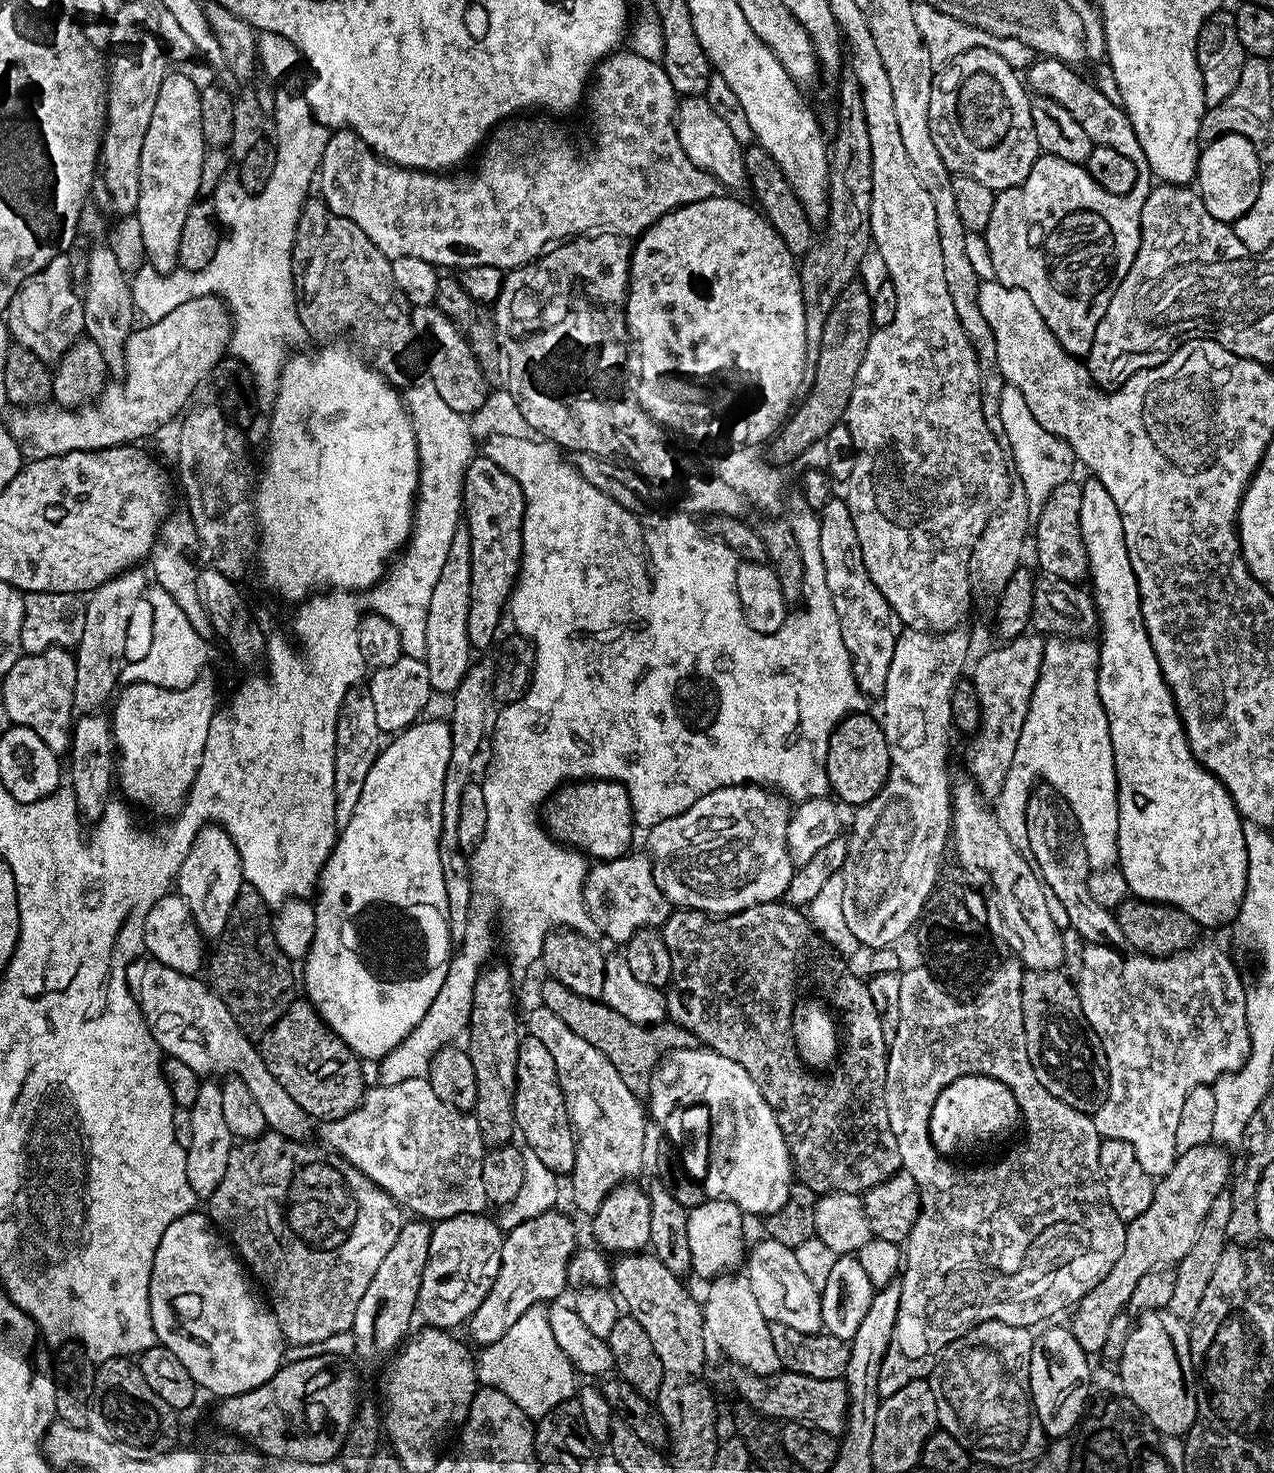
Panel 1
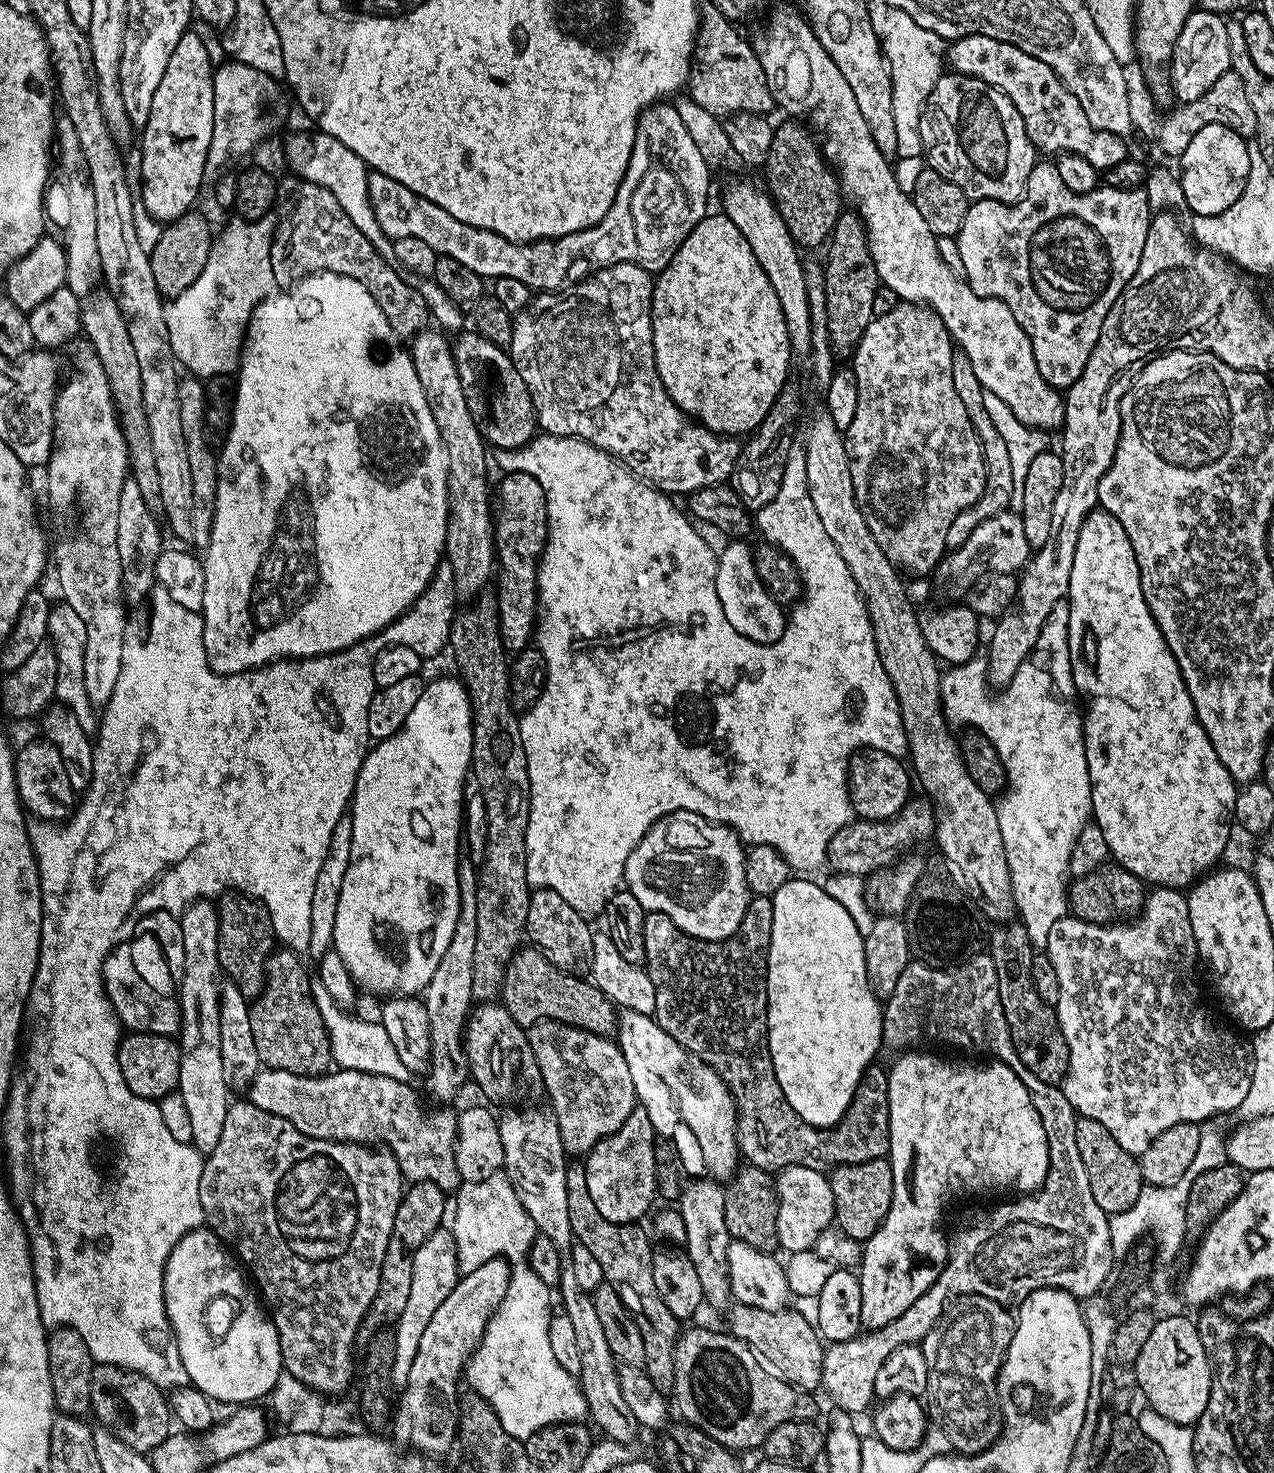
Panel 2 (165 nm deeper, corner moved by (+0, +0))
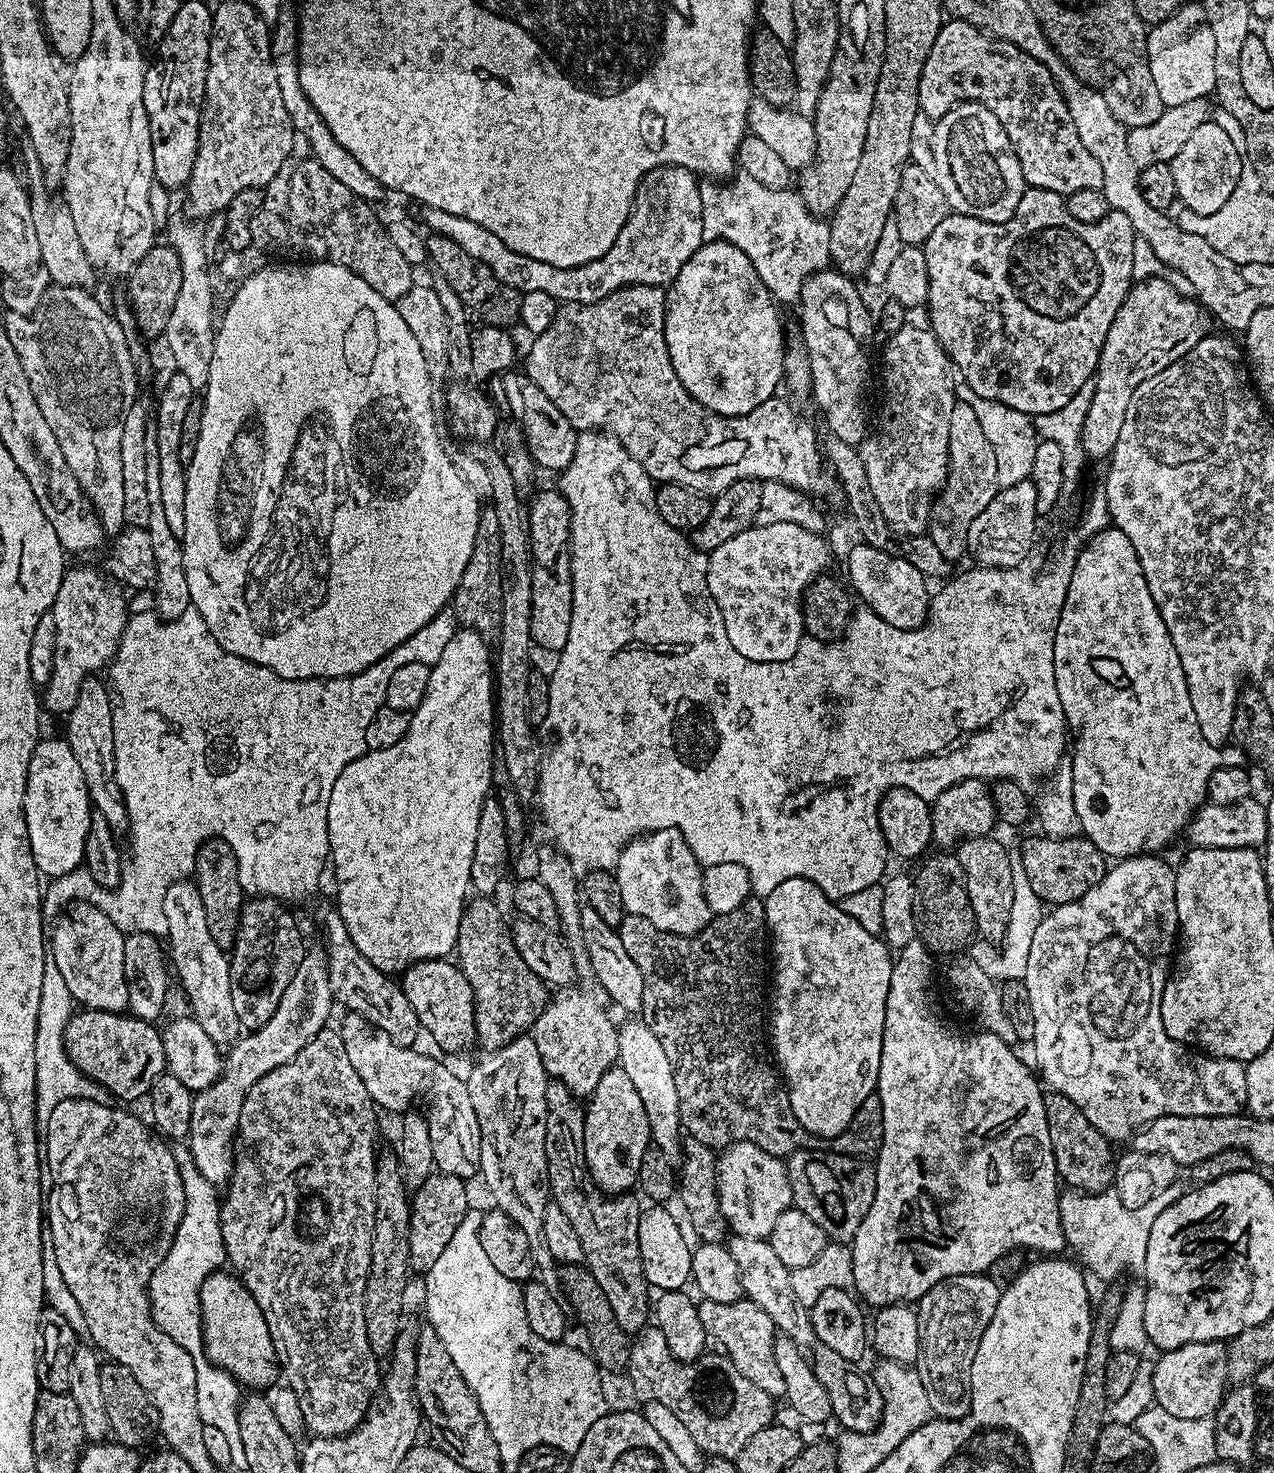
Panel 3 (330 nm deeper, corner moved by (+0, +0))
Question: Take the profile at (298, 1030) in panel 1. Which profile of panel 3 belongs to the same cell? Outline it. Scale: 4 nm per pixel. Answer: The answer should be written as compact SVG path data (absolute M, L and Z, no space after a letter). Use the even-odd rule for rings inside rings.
M248 898L240 912L236 941L230 949L230 982L234 994L234 1010L241 1029L255 1030L270 1022L270 1014L278 1010L282 990L290 986L290 978L298 970L306 951L304 936L285 905L271 898Z

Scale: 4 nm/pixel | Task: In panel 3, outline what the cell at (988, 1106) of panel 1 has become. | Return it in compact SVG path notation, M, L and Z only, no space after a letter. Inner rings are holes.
M917 938L904 949L895 953L890 970L890 990L886 994L886 1022L882 1034L882 1058L880 1059L880 1077L876 1083L882 1102L884 1119L884 1137L878 1155L875 1157L876 1193L874 1202L858 1226L858 1234L850 1242L852 1249L852 1288L855 1295L865 1305L873 1304L879 1310L891 1304L919 1302L938 1282L951 1276L979 1276L989 1271L988 1267L996 1263L1007 1252L1015 1248L1034 1248L1038 1254L1060 1254L1066 1248L1064 1227L1060 1224L1060 1197L1056 1192L1058 1177L1054 1150L1050 1146L1050 1130L1044 1105L1045 1093L1040 1092L1042 1084L1034 1075L1033 1069L1016 1057L1014 1049L1008 1045L1005 1037L987 1030L980 1032L959 1032L936 1017L932 1004L928 1001L928 987L932 984L933 953Z

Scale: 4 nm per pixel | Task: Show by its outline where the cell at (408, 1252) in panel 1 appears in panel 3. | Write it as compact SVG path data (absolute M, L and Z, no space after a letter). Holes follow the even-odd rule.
M433 1171L432 1175L420 1183L419 1188L411 1193L410 1203L410 1268L413 1273L427 1274L430 1266L438 1262L442 1250L454 1238L454 1230L462 1226L462 1220L470 1211L468 1205L469 1185L454 1174Z

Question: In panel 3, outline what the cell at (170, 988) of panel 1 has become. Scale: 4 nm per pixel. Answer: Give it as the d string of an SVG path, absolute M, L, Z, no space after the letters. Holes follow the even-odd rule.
M87 902L73 903L60 918L50 928L50 960L58 966L58 974L62 974L62 982L69 987L73 1001L84 1008L124 1012L128 1006L128 979L124 973L125 933L101 908Z

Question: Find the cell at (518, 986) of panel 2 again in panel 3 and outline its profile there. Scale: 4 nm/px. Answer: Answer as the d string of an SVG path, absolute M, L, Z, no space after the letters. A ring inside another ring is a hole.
M478 894L465 903L455 950L457 963L466 974L471 989L474 990L477 1045L482 1046L483 1051L488 1054L496 1052L502 1046L531 1031L534 1022L541 1017L550 999L549 987L528 967L516 950L512 934L513 927L509 920L507 922L501 908L494 901L493 897Z

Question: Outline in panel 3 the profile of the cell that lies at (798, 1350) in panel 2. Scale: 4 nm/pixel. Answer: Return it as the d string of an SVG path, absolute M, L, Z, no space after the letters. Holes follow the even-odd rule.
M741 1298L734 1302L710 1302L701 1299L698 1304L698 1318L702 1318L702 1326L709 1337L721 1344L723 1355L728 1356L762 1390L766 1390L774 1398L784 1396L786 1382L782 1382L782 1370L778 1370L778 1362L774 1358L774 1346L778 1343L778 1329L770 1314L762 1310L754 1301Z

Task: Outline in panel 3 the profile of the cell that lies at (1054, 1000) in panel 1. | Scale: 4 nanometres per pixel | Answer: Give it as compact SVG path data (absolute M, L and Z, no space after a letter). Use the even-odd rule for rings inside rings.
M991 835L963 839L955 849L960 868L964 871L966 894L970 894L970 906L976 915L976 931L993 941L1004 939L1010 910L1014 903L1014 885L1011 877L1013 853L1000 840L992 840Z

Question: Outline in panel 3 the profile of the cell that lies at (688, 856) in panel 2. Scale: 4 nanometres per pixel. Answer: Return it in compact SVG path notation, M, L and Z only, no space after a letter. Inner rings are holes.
M663 828L629 840L614 873L627 915L646 918L679 936L694 936L712 921L714 913L704 897L704 868L678 828Z

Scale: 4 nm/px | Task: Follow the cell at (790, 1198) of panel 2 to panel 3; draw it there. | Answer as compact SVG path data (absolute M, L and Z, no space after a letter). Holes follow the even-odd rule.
M750 1142L730 1144L719 1153L714 1193L727 1227L746 1238L768 1240L782 1212L793 1207L787 1163Z

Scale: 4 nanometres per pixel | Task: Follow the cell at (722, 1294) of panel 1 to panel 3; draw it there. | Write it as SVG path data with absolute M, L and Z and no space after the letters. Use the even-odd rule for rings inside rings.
M636 1018L629 1020L632 1021L621 1023L617 1029L619 1067L626 1070L630 1082L634 1083L634 1088L642 1100L651 1130L651 1141L662 1150L668 1161L673 1164L679 1163L683 1157L682 1125L673 1068L652 1028L642 1020Z

